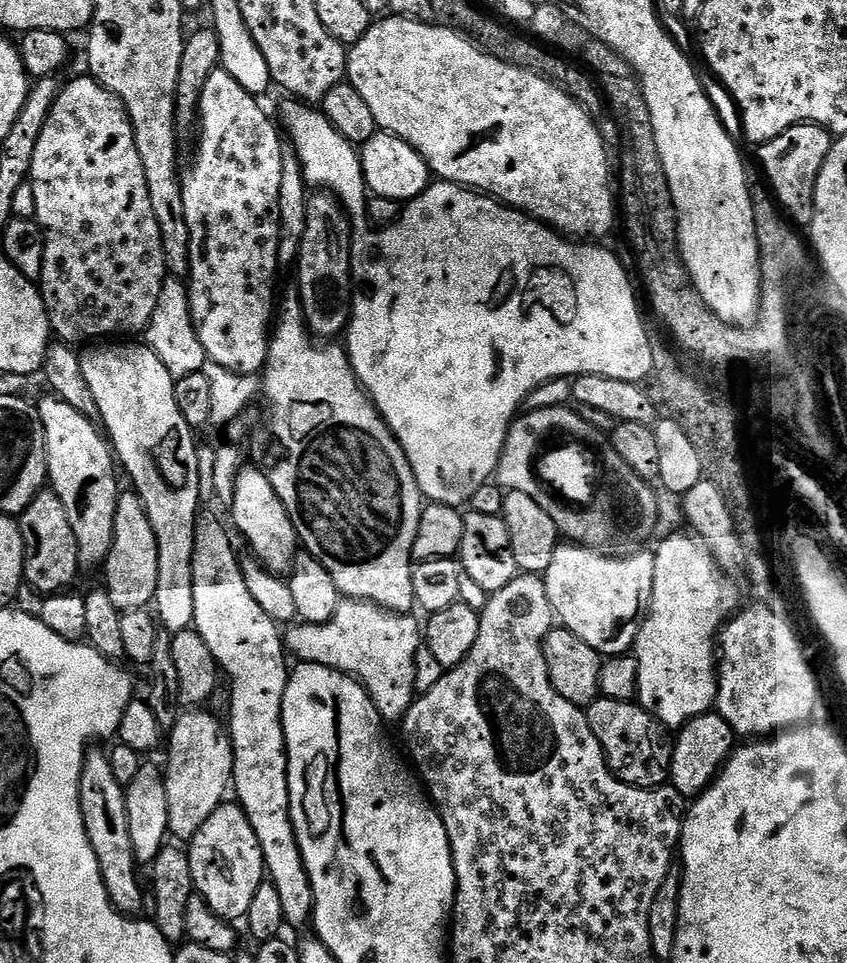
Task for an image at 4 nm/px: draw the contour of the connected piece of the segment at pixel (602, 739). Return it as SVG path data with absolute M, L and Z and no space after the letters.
M598 698L586 709L588 725L604 751L608 769L624 784L635 788L662 788L672 775L672 745L669 733L639 703Z

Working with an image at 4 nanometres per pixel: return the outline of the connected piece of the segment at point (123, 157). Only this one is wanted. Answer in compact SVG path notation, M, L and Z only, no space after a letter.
M83 74L77 80L72 80L69 84L65 83L61 87L58 98L54 102L54 106L50 110L50 114L46 118L46 126L42 126L42 134L38 137L38 146L34 149L34 162L32 163L32 175L30 183L34 190L34 206L36 207L35 221L40 225L40 229L44 231L44 261L42 262L42 274L38 281L40 289L40 297L44 299L44 305L48 311L48 326L54 333L57 341L70 344L73 346L84 346L89 342L100 342L105 338L132 338L135 332L143 333L148 327L150 318L154 318L154 306L158 306L158 294L162 294L162 286L166 277L169 275L168 267L164 261L164 251L162 250L162 242L160 241L160 231L158 230L158 218L154 218L154 206L150 206L150 190L146 190L146 170L142 170L142 158L138 158L138 146L134 142L134 130L132 123L128 117L128 111L124 109L124 104L110 90L106 90L91 75Z

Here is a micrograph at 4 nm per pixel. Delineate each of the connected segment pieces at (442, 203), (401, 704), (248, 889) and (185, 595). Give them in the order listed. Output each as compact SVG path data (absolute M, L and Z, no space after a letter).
M295 98L285 101L280 108L280 116L284 119L283 131L286 136L288 131L288 136L292 139L289 140L290 146L300 159L305 178L313 189L327 190L335 196L352 222L352 279L358 287L352 293L352 319L349 320L346 329L348 360L352 363L360 387L367 392L369 400L375 404L380 416L395 434L396 441L402 446L414 470L421 493L431 503L449 504L451 508L460 508L471 501L474 493L482 485L489 483L497 475L500 456L504 453L504 443L508 440L508 430L524 408L525 398L535 388L551 380L577 376L605 376L625 380L631 384L644 382L644 379L647 381L651 377L650 332L644 329L644 320L640 317L639 306L636 305L636 292L632 289L632 280L614 253L607 252L604 248L595 248L592 245L595 243L592 242L573 242L555 228L550 228L539 220L533 220L523 212L517 212L515 208L501 204L499 200L447 182L429 183L426 191L403 209L396 223L388 228L373 230L368 222L370 193L364 183L359 151L346 138L342 138L338 130L334 130L330 118L326 118L319 107L309 106Z
M346 598L340 602L334 616L331 618L330 621L324 624L308 624L300 622L291 625L287 629L289 631L285 631L282 639L284 642L285 651L293 657L295 657L294 655L298 656L298 660L301 663L324 665L327 668L333 668L337 672L343 672L345 675L350 675L359 680L362 685L364 685L365 691L368 692L372 700L375 702L375 706L380 712L381 719L391 722L391 720L396 719L397 721L398 719L401 719L403 717L403 715L407 712L409 706L412 704L416 694L415 688L413 686L414 662L416 661L417 650L422 646L422 628L421 625L418 626L417 622L412 618L414 617L408 614L392 613L385 608L380 608L376 604L373 604L372 601L353 600L351 598Z
M225 802L202 822L202 830L194 834L186 851L190 858L190 874L194 878L194 892L204 899L206 906L214 910L223 920L229 922L243 921L250 910L250 902L254 902L254 894L258 894L258 886L265 883L266 869L262 846L258 842L258 834L254 834L254 826L250 826L250 818L235 802Z
M104 342L99 346L85 347L80 352L82 374L86 377L86 383L90 386L90 394L94 394L94 402L98 402L102 428L110 441L111 447L114 449L115 459L122 465L123 471L124 468L128 471L128 476L132 479L133 484L131 484L131 487L144 504L146 514L150 518L150 526L154 526L154 534L158 542L158 590L156 591L156 600L160 602L164 600L163 627L168 630L191 629L194 624L194 582L192 581L194 530L196 529L196 517L201 515L202 512L202 508L200 508L200 456L196 453L197 433L186 422L186 418L182 418L182 410L178 410L176 381L172 379L170 370L166 370L166 366L162 366L162 358L158 358L158 354L154 354L154 350L143 343L140 343L141 345L132 343L136 342Z

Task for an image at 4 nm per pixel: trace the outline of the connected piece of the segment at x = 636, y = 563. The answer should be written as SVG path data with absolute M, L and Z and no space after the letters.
M564 542L556 547L550 566L542 574L555 619L563 627L578 634L578 638L582 638L582 642L600 653L601 657L611 658L631 653L636 635L646 619L648 605L652 603L656 558L651 551L644 551L646 550L636 550L625 556L616 556L592 551L576 543Z

